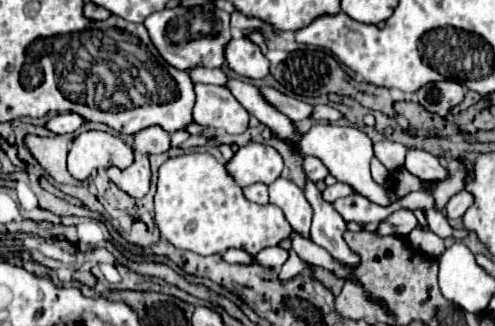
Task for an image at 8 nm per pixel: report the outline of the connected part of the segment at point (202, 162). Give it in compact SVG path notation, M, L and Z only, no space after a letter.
M188 153L162 163L158 171L156 223L164 239L174 247L194 251L198 255L224 253L232 247L244 249L252 255L280 241L290 239L292 227L276 205L258 205L242 195L240 185L224 169L212 153Z

